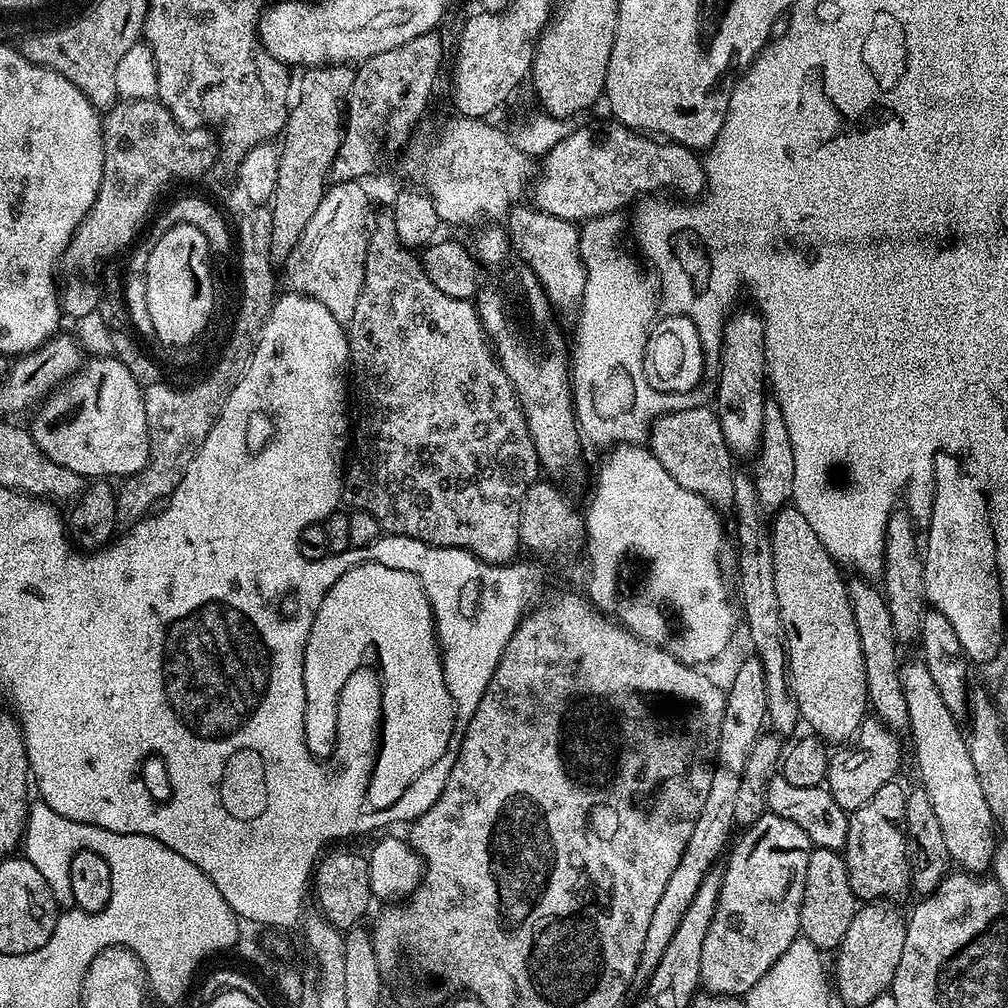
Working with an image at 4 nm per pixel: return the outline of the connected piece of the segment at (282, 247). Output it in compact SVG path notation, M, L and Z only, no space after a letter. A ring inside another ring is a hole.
M322 64L319 66L312 66L307 69L308 72L300 80L300 97L295 97L294 103L291 105L288 113L288 120L284 123L284 131L282 133L282 141L279 145L280 161L278 162L278 186L274 190L270 207L272 209L272 254L276 258L286 258L296 248L296 243L302 238L302 234L306 230L306 226L310 226L310 218L314 218L314 210L318 210L318 206L322 202L324 193L330 184L330 173L332 171L332 163L340 149L340 141L344 139L344 130L346 127L346 105L348 102L348 91L352 89L352 83L356 77L355 71L346 64Z

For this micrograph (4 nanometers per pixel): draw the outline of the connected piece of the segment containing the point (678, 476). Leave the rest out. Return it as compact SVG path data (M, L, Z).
M696 405L680 411L667 412L653 420L649 428L648 449L662 463L675 482L702 498L717 510L732 508L734 457L728 448L721 423L707 405Z

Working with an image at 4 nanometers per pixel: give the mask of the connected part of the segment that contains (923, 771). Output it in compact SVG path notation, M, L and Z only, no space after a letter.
M915 658L916 660L905 659L900 666L900 677L902 678L902 690L906 694L906 714L908 715L907 731L912 732L912 748L916 751L916 768L920 771L919 783L926 790L926 794L930 794L930 803L934 806L934 814L938 814L938 822L942 826L942 838L946 842L946 850L948 851L949 861L957 869L973 874L984 874L992 867L992 859L998 847L998 832L992 822L990 814L990 806L986 806L986 797L982 795L982 785L978 783L978 774L974 771L974 762L970 762L970 750L968 749L968 741L965 733L958 725L957 717L950 714L950 710L946 710L946 702L942 702L942 694L938 694L938 685L934 682L934 677L930 674L930 670L924 665L923 659Z

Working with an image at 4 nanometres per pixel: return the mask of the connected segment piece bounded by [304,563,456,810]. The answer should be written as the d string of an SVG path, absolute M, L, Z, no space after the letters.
M381 563L359 564L342 574L322 600L310 626L310 638L306 638L304 651L304 733L306 746L313 758L320 752L328 752L328 744L332 744L336 688L344 684L344 676L348 676L356 664L372 664L372 660L380 660L380 668L384 668L384 720L388 720L388 724L384 724L384 756L375 762L368 782L366 804L369 809L375 810L394 806L394 802L402 798L406 786L410 786L422 770L434 766L434 762L446 754L450 734L454 734L456 729L456 703L454 698L450 698L450 690L446 686L432 607L421 580L413 572L382 566Z

